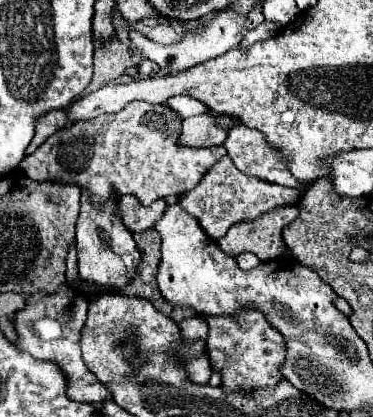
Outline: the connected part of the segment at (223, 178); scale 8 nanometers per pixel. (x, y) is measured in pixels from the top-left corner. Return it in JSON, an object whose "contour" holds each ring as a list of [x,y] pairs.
{"contour":[[[223,156],[207,172],[207,176],[201,178],[201,182],[191,192],[185,192],[179,198],[179,202],[181,202],[181,206],[187,212],[191,212],[191,216],[197,218],[197,222],[209,234],[209,238],[219,240],[221,236],[227,234],[229,226],[233,226],[235,222],[255,220],[263,212],[269,212],[269,210],[273,210],[277,206],[297,204],[299,196],[301,196],[301,192],[297,192],[295,188],[287,188],[287,186],[263,182],[259,178],[243,174],[241,170],[237,170],[237,166],[233,164],[233,160],[229,156]]]}

